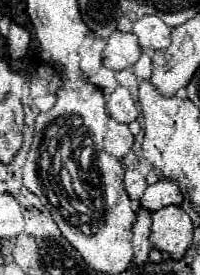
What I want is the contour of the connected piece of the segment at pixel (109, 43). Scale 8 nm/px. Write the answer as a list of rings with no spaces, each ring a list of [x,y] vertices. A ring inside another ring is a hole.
[[[115,30],[107,40],[105,40],[105,50],[103,50],[103,64],[111,70],[127,70],[131,68],[143,48],[133,32],[121,32]]]

